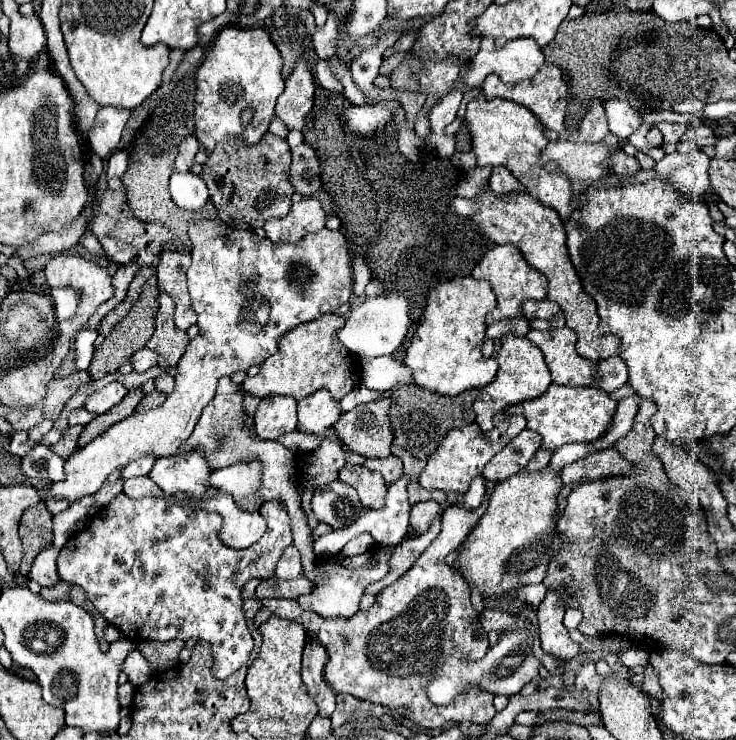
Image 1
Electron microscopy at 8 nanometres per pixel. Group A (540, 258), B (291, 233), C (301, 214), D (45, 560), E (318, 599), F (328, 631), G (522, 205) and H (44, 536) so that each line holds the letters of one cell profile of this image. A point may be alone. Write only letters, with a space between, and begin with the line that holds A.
A G
B C
D
E
F
H

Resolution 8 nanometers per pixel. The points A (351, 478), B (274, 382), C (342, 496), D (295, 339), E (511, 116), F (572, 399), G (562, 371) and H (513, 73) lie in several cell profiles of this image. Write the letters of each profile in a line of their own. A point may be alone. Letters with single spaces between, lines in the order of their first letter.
A
B D
C
E
F
G
H

